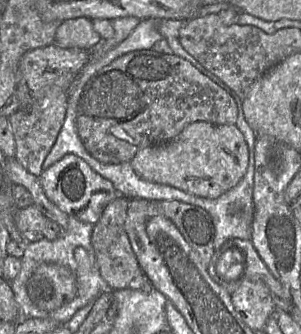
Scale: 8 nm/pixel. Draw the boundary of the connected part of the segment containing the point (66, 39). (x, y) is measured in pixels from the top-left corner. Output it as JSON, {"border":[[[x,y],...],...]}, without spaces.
{"border":[[[79,17],[66,20],[57,27],[55,42],[62,47],[92,50],[101,44],[102,38],[90,19]]]}

